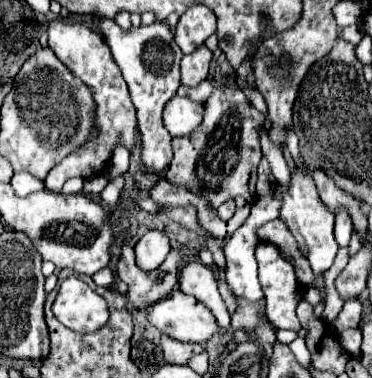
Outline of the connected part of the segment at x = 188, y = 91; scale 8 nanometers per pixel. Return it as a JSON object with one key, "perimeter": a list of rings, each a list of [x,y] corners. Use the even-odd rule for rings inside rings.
{"perimeter":[[[209,80],[202,81],[198,86],[195,88],[189,88],[184,85],[181,85],[178,90],[177,94],[179,96],[183,96],[183,94],[194,101],[204,103],[210,97],[210,93],[212,93],[212,85],[210,85]]]}

